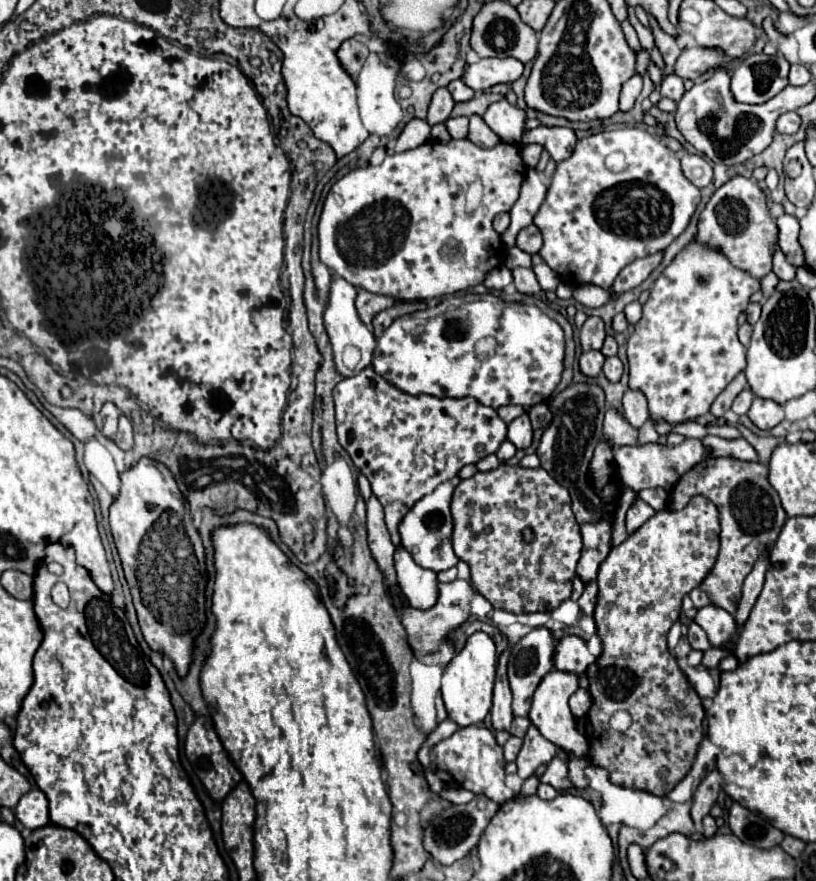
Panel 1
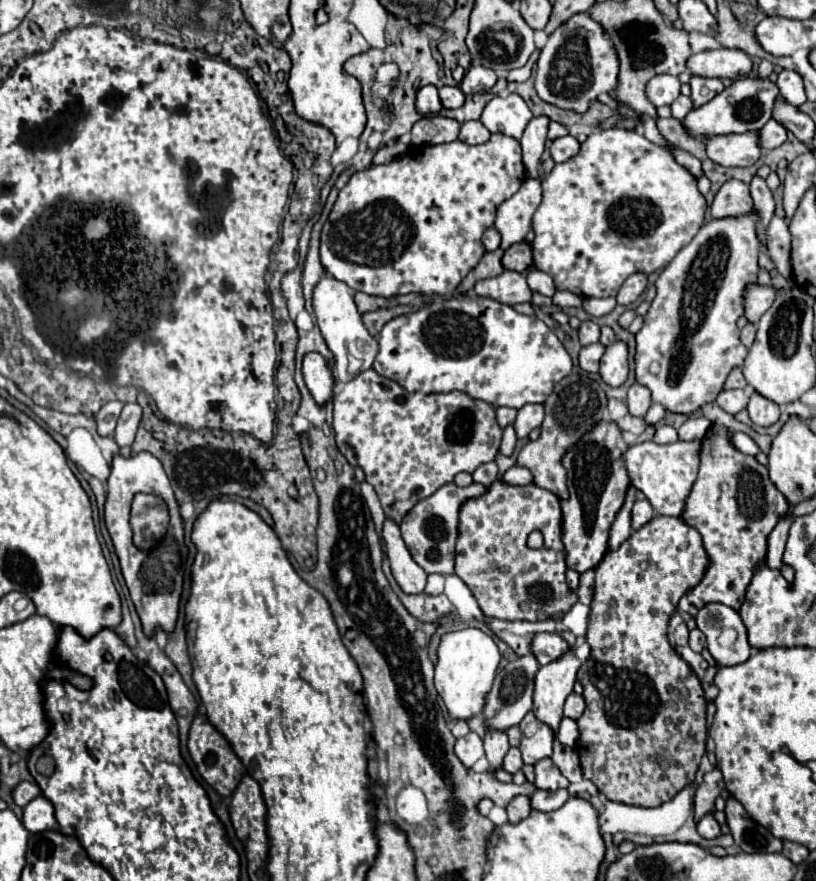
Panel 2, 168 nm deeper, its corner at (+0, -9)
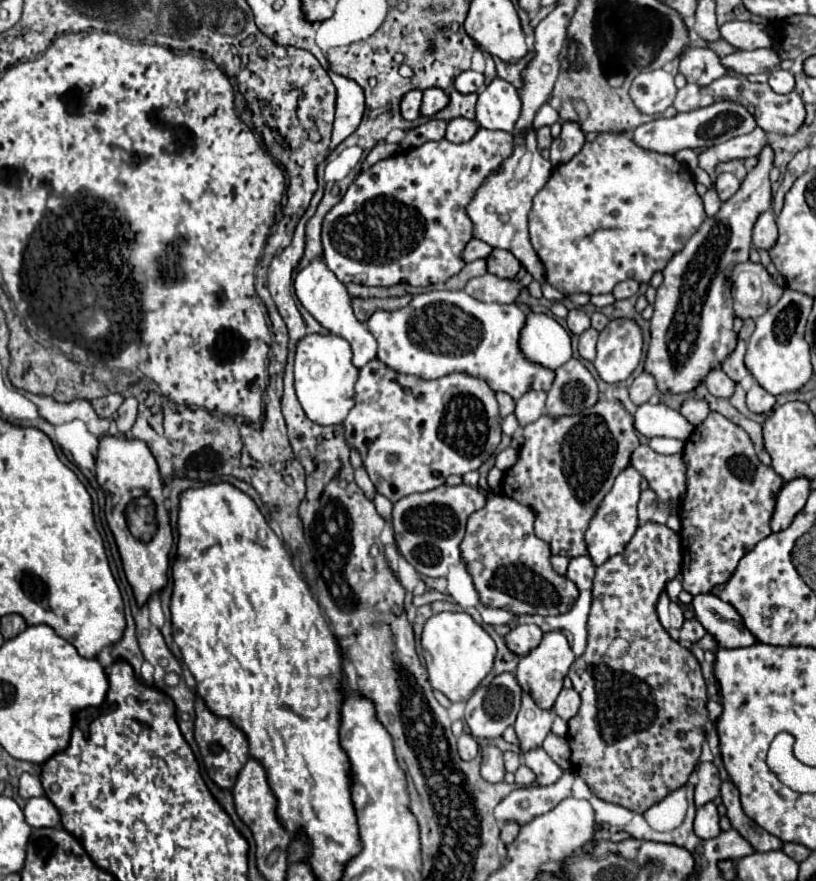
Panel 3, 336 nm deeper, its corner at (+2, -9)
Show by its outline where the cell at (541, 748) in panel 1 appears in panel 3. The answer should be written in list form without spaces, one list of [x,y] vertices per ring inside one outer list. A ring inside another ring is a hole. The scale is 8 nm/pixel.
[[[523,693],[523,705],[515,721],[515,731],[519,737],[521,751],[531,751],[543,745],[545,737],[551,733],[553,719],[557,715],[553,711],[543,711],[539,709],[529,695]]]

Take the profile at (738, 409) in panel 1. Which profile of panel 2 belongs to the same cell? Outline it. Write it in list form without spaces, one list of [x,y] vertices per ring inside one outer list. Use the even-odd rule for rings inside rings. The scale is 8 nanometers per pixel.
[[[723,389],[719,395],[717,395],[717,405],[721,407],[721,409],[725,409],[727,413],[731,413],[731,415],[735,415],[737,411],[741,411],[741,409],[745,409],[747,407],[747,397],[745,397],[745,393],[743,393],[743,389]]]

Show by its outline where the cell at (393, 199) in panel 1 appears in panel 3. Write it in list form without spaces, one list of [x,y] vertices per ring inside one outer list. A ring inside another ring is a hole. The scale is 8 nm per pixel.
[[[479,129],[477,135],[471,141],[467,141],[467,143],[451,143],[447,139],[429,141],[429,143],[425,143],[421,147],[411,149],[411,151],[405,151],[405,153],[393,155],[389,159],[383,159],[381,163],[375,163],[367,171],[359,173],[355,177],[355,181],[349,185],[347,193],[343,195],[343,199],[323,219],[321,241],[323,241],[323,259],[325,259],[325,265],[335,273],[335,277],[341,283],[357,283],[357,285],[369,285],[369,287],[393,287],[393,285],[399,285],[399,283],[407,283],[407,285],[413,285],[413,287],[429,287],[429,285],[437,285],[437,283],[447,283],[453,275],[457,275],[465,267],[465,261],[463,261],[463,255],[461,253],[463,253],[465,245],[473,239],[473,221],[469,219],[465,207],[471,203],[473,195],[483,185],[483,181],[491,173],[499,171],[501,165],[503,165],[503,161],[507,157],[511,157],[513,145],[515,145],[515,139],[513,139],[511,133]]]

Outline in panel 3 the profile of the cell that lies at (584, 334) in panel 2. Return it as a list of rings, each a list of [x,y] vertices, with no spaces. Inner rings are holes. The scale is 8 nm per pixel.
[[[573,309],[569,311],[569,317],[567,317],[567,327],[571,329],[571,333],[575,335],[581,335],[583,331],[587,331],[591,327],[591,319],[585,311],[581,309]]]

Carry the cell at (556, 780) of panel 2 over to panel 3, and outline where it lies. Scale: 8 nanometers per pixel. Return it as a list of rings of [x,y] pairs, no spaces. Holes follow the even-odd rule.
[[[541,747],[523,753],[523,763],[537,775],[539,785],[553,785],[563,775],[563,771],[553,763],[553,759]]]

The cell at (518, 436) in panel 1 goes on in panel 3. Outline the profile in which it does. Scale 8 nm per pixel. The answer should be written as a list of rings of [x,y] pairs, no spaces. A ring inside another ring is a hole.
[[[529,391],[525,393],[515,407],[515,417],[519,421],[521,427],[537,421],[543,415],[543,407],[545,407],[545,393],[543,391]]]

